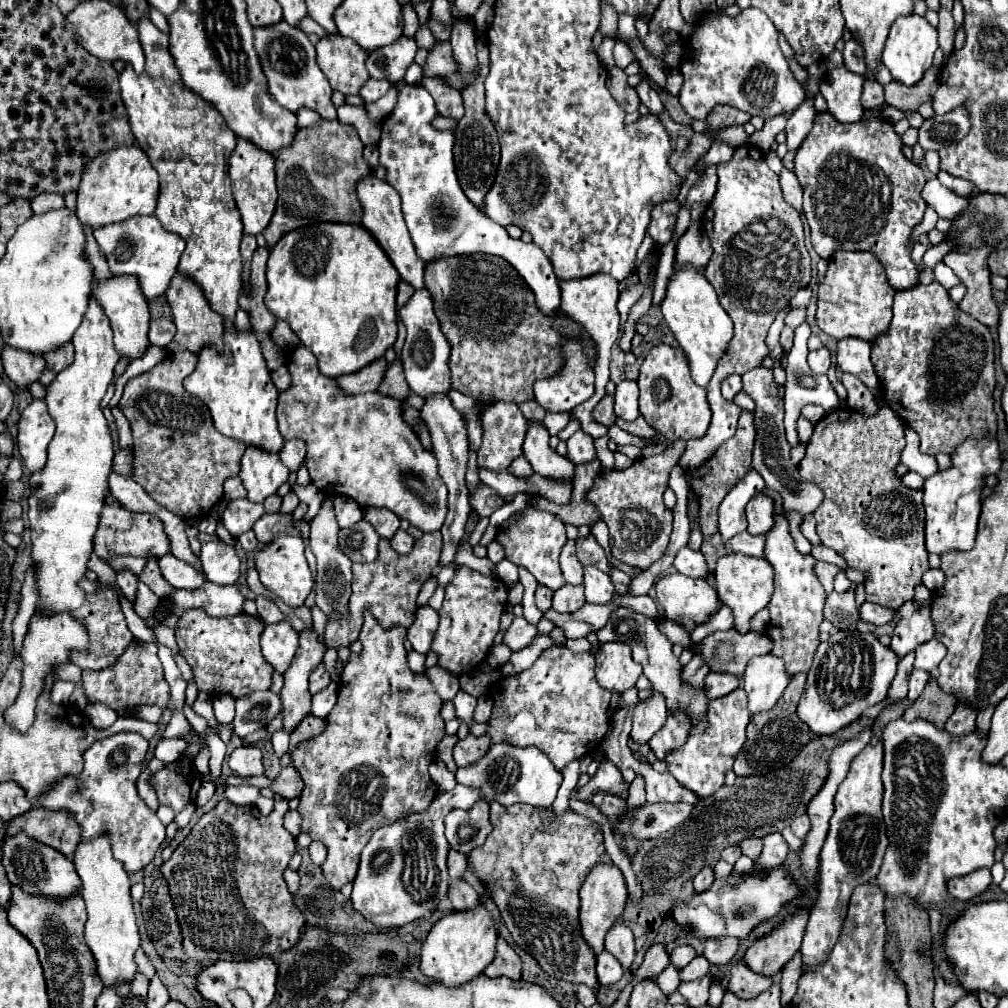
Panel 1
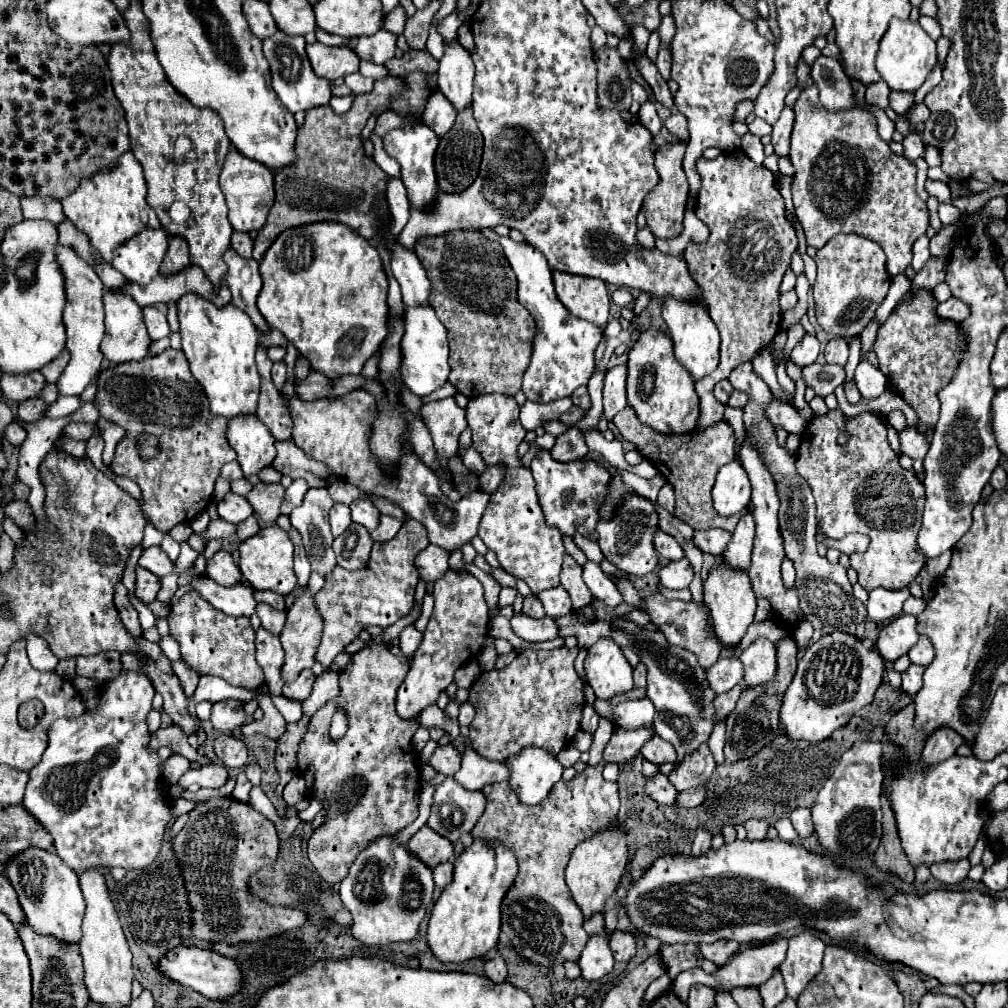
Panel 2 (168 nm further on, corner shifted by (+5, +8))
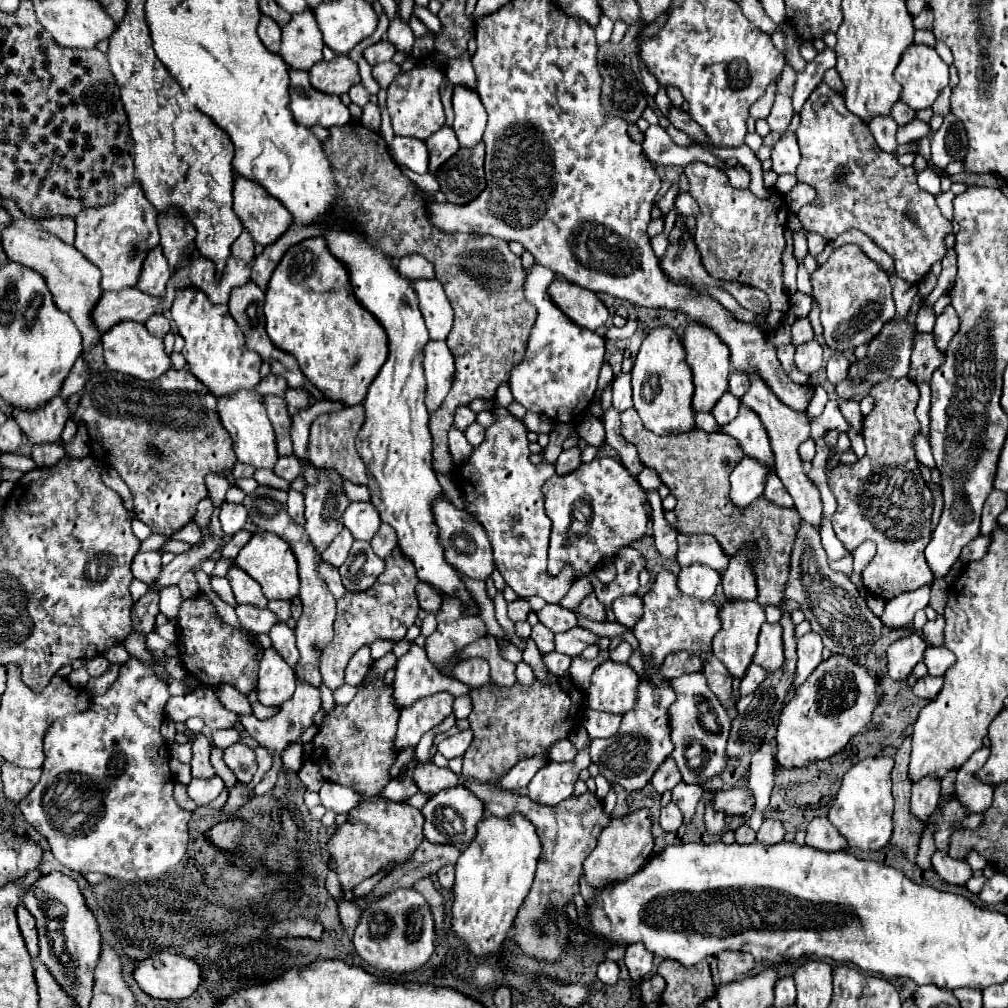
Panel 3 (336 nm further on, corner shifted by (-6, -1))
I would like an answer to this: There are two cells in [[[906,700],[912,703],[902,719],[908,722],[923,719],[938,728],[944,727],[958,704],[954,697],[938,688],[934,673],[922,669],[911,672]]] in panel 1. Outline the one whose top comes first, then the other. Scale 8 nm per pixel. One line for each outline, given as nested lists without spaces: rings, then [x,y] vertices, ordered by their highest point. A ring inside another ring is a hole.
[[[913,669],[908,679],[908,692],[906,700],[915,702],[924,691],[924,687],[930,679],[934,678],[934,673],[922,669]]]
[[[932,678],[927,682],[920,697],[912,702],[903,713],[902,719],[908,722],[923,719],[938,728],[944,727],[957,704],[956,699],[938,688],[937,681]]]

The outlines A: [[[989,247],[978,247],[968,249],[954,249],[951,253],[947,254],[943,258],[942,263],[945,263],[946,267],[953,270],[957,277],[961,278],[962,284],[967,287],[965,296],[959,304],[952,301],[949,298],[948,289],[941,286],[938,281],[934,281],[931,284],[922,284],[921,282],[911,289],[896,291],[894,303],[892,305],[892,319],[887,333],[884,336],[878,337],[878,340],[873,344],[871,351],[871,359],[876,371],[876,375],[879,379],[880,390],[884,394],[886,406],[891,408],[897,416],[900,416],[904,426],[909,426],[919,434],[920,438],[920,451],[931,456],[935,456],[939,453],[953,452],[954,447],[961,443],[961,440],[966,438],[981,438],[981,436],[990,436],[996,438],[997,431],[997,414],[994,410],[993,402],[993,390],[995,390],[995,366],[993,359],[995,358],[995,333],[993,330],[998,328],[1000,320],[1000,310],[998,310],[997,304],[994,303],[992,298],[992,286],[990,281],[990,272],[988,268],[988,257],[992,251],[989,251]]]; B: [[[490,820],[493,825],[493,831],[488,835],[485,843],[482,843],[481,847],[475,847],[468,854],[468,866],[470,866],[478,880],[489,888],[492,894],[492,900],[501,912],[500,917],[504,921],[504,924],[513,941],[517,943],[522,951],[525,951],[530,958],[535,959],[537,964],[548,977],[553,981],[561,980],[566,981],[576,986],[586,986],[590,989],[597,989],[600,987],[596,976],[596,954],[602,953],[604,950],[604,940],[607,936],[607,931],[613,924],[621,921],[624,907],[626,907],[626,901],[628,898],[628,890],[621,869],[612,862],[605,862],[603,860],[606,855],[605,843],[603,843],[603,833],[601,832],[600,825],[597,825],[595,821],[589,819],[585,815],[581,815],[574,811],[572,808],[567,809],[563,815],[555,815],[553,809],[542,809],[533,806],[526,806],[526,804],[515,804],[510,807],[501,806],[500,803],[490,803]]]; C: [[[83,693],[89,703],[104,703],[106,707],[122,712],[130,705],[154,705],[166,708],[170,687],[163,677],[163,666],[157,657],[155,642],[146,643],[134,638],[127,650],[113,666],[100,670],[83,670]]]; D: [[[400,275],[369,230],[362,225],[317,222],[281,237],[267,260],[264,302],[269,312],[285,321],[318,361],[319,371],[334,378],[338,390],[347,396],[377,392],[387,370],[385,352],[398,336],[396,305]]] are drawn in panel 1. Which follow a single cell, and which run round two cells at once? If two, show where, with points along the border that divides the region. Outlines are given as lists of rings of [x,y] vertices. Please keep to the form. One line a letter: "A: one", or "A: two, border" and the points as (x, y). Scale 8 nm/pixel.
A: two, border (958, 304), (963, 311), (992, 330)
B: two, border (603, 861), (597, 862), (588, 871), (578, 891), (580, 931), (584, 941), (595, 954)
C: one
D: two, border (383, 358), (379, 358), (354, 373), (341, 374), (334, 378)

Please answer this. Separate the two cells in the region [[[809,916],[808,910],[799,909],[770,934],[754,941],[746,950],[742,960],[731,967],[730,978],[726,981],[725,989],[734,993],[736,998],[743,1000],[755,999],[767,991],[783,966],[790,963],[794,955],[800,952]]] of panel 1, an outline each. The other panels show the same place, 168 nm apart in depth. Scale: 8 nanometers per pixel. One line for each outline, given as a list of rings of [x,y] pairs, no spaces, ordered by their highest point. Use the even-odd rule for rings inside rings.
[[[799,909],[794,912],[792,916],[789,916],[782,924],[777,926],[770,934],[754,941],[742,958],[742,960],[744,960],[744,965],[751,971],[765,976],[766,978],[775,978],[778,976],[783,966],[790,963],[790,961],[794,959],[794,955],[800,952],[809,916],[808,910]]]
[[[739,960],[730,970],[730,978],[726,981],[725,989],[739,999],[755,999],[775,982],[775,978],[766,978],[748,969],[744,965],[744,960]]]

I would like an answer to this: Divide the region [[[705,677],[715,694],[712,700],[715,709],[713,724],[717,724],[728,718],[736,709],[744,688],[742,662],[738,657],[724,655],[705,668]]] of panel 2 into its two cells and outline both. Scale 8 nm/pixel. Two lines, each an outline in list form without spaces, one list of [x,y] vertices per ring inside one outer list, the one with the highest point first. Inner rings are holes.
[[[724,655],[705,668],[705,677],[714,694],[730,691],[736,685],[743,686],[743,665],[738,657]]]
[[[736,685],[730,691],[722,694],[715,694],[712,700],[715,709],[713,724],[720,723],[729,717],[736,709],[736,704],[742,694],[744,686]]]

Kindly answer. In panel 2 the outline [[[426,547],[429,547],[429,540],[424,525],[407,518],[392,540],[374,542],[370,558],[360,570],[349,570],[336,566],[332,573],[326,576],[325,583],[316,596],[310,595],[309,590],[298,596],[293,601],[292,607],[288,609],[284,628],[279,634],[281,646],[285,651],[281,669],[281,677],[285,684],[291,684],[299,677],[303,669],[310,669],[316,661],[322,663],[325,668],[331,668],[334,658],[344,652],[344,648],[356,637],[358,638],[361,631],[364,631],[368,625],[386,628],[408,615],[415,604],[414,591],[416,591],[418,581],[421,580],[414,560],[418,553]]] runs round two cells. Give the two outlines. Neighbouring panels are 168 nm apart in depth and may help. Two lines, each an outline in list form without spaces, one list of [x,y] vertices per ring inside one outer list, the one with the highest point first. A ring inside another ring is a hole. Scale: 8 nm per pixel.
[[[407,518],[396,537],[386,542],[374,542],[370,558],[360,570],[343,569],[336,566],[316,596],[313,596],[316,610],[323,619],[320,646],[316,661],[325,668],[331,668],[334,658],[359,637],[368,625],[386,628],[408,615],[415,604],[414,591],[421,580],[414,560],[418,553],[429,547],[424,525]]]
[[[306,590],[302,595],[298,596],[288,609],[287,619],[280,635],[281,646],[284,647],[285,656],[283,667],[281,669],[281,677],[285,684],[291,684],[299,677],[303,669],[310,669],[316,662],[316,652],[320,646],[323,630],[323,619],[316,610],[313,595]]]

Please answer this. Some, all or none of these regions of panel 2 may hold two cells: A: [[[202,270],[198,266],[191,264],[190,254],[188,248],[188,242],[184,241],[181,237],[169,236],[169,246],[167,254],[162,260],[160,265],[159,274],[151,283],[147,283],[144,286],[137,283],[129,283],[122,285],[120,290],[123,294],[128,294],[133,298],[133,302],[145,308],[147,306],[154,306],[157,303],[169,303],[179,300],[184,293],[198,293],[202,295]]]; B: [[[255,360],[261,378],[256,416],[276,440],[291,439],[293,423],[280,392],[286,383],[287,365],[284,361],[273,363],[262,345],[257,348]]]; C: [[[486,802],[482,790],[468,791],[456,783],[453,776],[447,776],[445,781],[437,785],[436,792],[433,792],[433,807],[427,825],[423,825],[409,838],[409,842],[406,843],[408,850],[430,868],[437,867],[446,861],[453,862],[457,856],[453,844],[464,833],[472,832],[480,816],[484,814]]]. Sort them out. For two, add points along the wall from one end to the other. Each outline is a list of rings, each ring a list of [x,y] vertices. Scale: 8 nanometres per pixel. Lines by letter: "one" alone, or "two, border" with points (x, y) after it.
A: two, border (190, 263), (183, 270), (173, 275), (158, 274)
B: two, border (273, 363), (270, 370), (271, 380), (279, 390)
C: two, border (426, 825), (442, 834), (452, 844)

